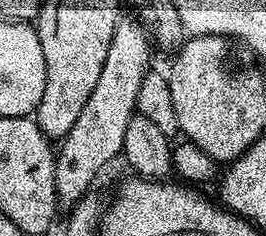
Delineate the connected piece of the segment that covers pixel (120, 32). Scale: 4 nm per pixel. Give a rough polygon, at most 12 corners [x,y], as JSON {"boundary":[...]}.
{"boundary":[[120,18],[98,85],[58,143],[61,208],[121,158],[154,44]]}

